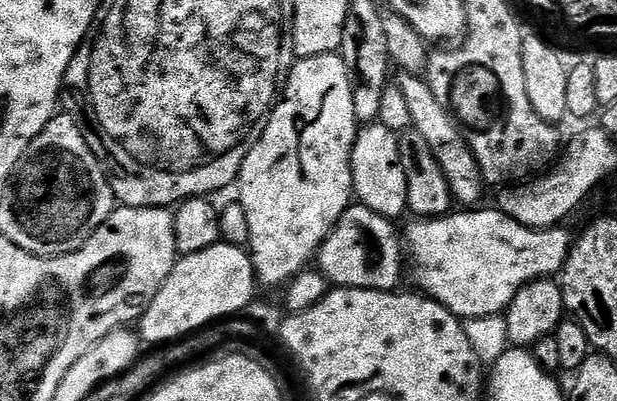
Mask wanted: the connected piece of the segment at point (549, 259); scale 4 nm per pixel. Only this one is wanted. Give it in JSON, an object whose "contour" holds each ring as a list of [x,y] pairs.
{"contour":[[[459,209],[454,213],[441,216],[440,219],[412,218],[405,231],[405,251],[409,263],[415,266],[415,279],[419,282],[418,290],[432,298],[436,303],[449,308],[455,316],[466,319],[487,318],[490,315],[502,316],[508,305],[517,297],[517,293],[526,283],[534,279],[549,279],[562,271],[567,252],[573,242],[572,232],[562,231],[556,225],[546,229],[526,227],[504,211],[479,211],[480,209]]]}

